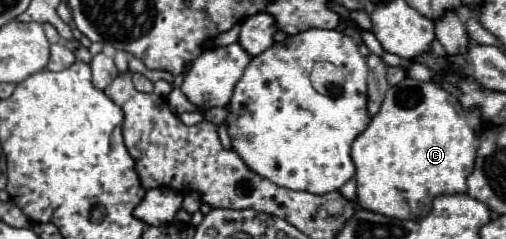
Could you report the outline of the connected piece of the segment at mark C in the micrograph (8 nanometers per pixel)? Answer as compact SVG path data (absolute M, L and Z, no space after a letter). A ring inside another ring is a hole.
M405 78L387 90L381 110L351 146L357 168L357 204L391 218L425 218L435 196L467 190L475 152L477 136L467 124L463 106L433 82Z

